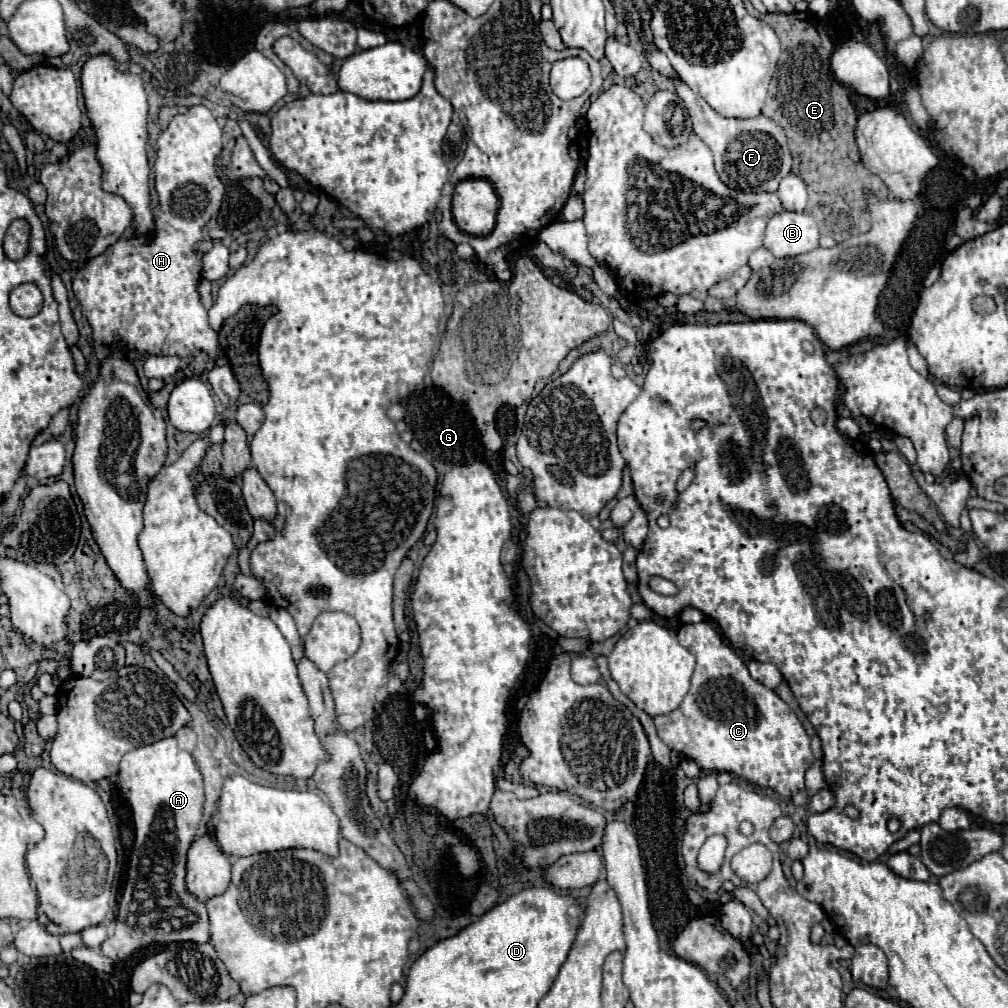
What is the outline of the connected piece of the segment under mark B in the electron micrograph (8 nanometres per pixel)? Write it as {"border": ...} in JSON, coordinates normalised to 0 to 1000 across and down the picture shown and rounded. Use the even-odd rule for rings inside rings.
{"border":[[[774,210],[760,222],[758,246],[770,256],[792,254],[812,246],[812,222],[798,210]]]}

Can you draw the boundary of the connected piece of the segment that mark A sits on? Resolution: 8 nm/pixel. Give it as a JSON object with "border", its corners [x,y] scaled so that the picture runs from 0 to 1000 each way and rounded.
{"border":[[[163,732],[123,748],[117,776],[123,792],[131,800],[135,827],[117,905],[121,905],[121,909],[125,907],[125,913],[129,911],[127,915],[131,915],[131,909],[133,915],[147,913],[145,927],[141,927],[141,919],[137,919],[137,927],[135,921],[129,919],[129,927],[133,927],[133,944],[149,937],[206,935],[208,917],[204,899],[198,891],[187,887],[183,877],[185,847],[198,821],[202,800],[200,768],[192,752],[177,742],[175,732]]]}

